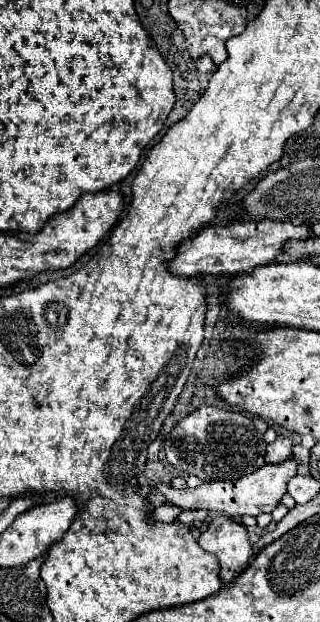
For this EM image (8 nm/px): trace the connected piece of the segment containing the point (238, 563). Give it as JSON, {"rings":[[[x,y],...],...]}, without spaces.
{"rings":[[[218,514],[208,524],[198,542],[220,560],[220,578],[224,582],[232,582],[254,556],[246,528],[224,514]]]}

